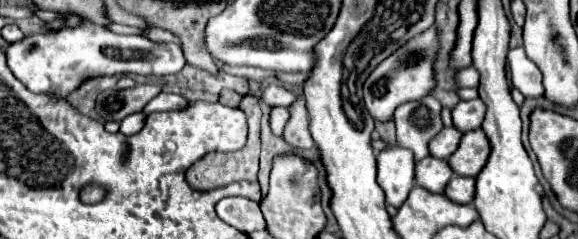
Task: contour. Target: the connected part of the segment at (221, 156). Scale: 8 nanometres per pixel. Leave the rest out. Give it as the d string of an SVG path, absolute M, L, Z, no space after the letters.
M246 95L240 103L240 109L246 113L248 117L248 127L250 127L250 135L248 135L248 143L240 149L240 151L234 151L229 153L212 152L205 155L196 161L188 173L186 173L186 179L188 183L194 187L194 189L200 189L200 191L206 191L206 189L216 189L216 187L222 187L222 185L228 185L228 183L234 183L234 181L242 181L242 179L248 179L248 181L256 181L256 173L258 173L258 155L260 155L260 117L262 117L262 111L260 111L260 103L256 97L250 97Z

